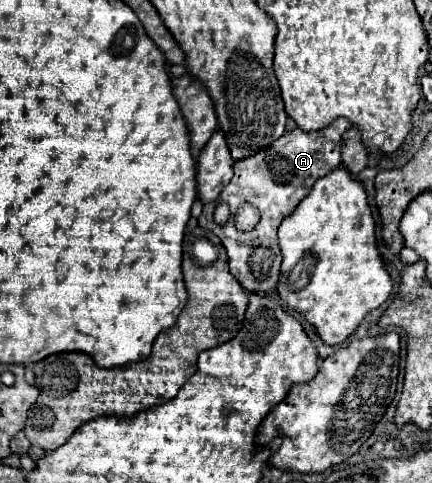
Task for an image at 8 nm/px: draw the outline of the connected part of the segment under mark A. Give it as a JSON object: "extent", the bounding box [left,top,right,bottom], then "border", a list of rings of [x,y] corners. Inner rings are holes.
{"extent":[198,117,350,293],"border":[[[340,117],[332,125],[328,125],[328,129],[320,129],[312,133],[294,129],[292,133],[284,133],[280,139],[276,139],[276,143],[272,143],[270,149],[258,151],[252,157],[236,161],[234,177],[224,187],[220,197],[204,205],[198,223],[200,227],[210,229],[220,237],[228,253],[230,273],[240,281],[240,285],[248,293],[268,293],[278,283],[280,263],[282,263],[282,253],[278,249],[278,237],[276,237],[278,225],[282,223],[284,217],[288,217],[298,207],[298,203],[310,193],[310,189],[320,177],[328,175],[332,169],[340,165],[340,137],[348,127],[350,121]],[[218,203],[226,203],[230,207],[230,219],[224,225],[218,225],[214,221],[214,209],[218,207]],[[242,203],[252,203],[260,211],[258,225],[248,233],[238,231],[232,221],[234,211]]]}

